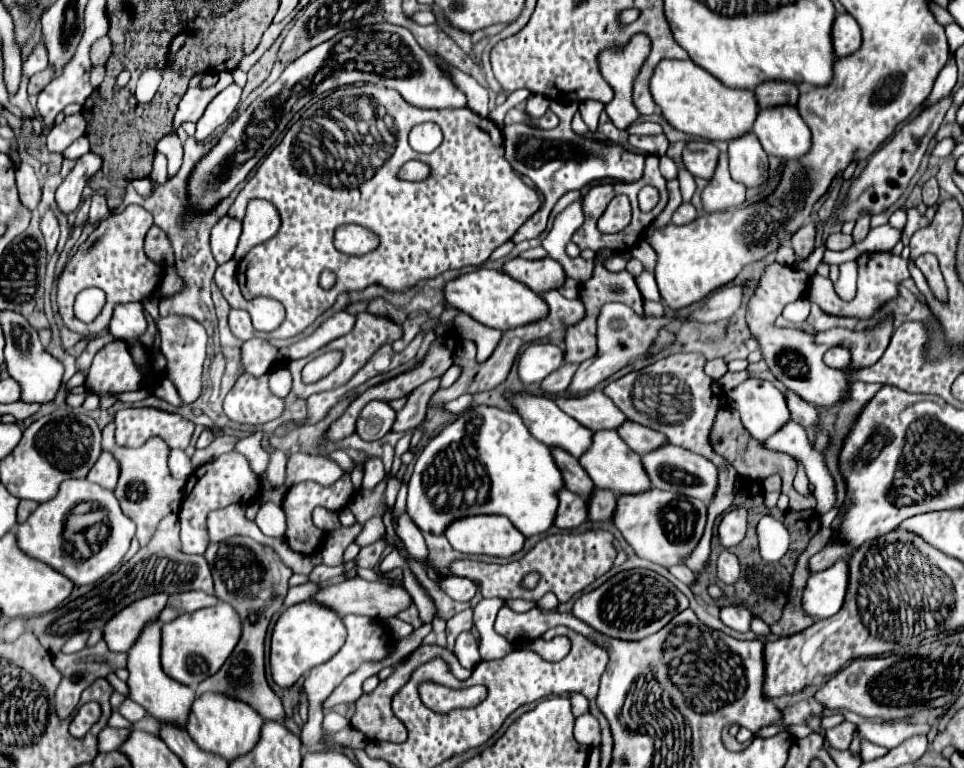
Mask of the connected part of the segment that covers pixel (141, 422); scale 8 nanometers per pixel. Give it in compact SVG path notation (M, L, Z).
M125 408L115 414L115 440L121 446L137 448L151 436L159 436L169 448L187 448L195 424L179 414L161 412L155 408Z

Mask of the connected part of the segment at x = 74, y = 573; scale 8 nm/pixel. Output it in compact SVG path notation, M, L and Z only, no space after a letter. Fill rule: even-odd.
M81 478L81 480L65 480L61 482L59 486L59 492L55 494L55 498L51 498L49 502L45 504L39 504L39 508L29 516L27 522L19 524L17 526L17 540L19 540L19 548L49 564L51 568L55 568L57 572L61 572L63 576L67 576L75 586L87 586L87 584L95 584L97 580L101 580L103 576L111 574L123 560L125 552L129 550L129 544L135 536L135 522L129 520L121 508L119 508L119 502L115 498L113 492L89 482L87 478ZM79 492L81 492L81 500L79 500ZM79 502L97 502L99 508L105 508L109 512L109 522L115 524L115 528L109 528L109 536L107 536L107 544L101 544L99 552L95 552L95 558L75 558L73 552L65 550L65 538L63 538L63 532L65 532L65 520L67 520L67 514L71 512L71 508L75 508Z

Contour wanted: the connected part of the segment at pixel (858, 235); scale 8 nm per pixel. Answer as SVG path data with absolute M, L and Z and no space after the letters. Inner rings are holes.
M867 214L865 218L857 220L857 224L853 228L853 240L855 242L861 242L867 236L867 232L869 232L869 218L871 218L871 214Z

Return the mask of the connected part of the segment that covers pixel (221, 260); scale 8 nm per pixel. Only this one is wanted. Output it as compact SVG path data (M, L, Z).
M221 218L213 230L211 230L211 252L217 260L217 264L225 264L233 258L237 240L241 236L241 222L235 218Z

